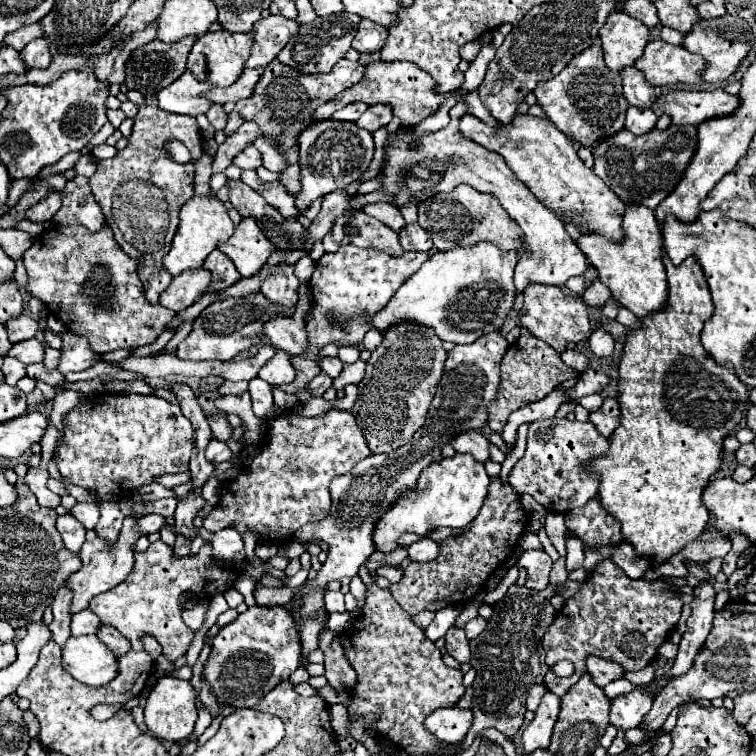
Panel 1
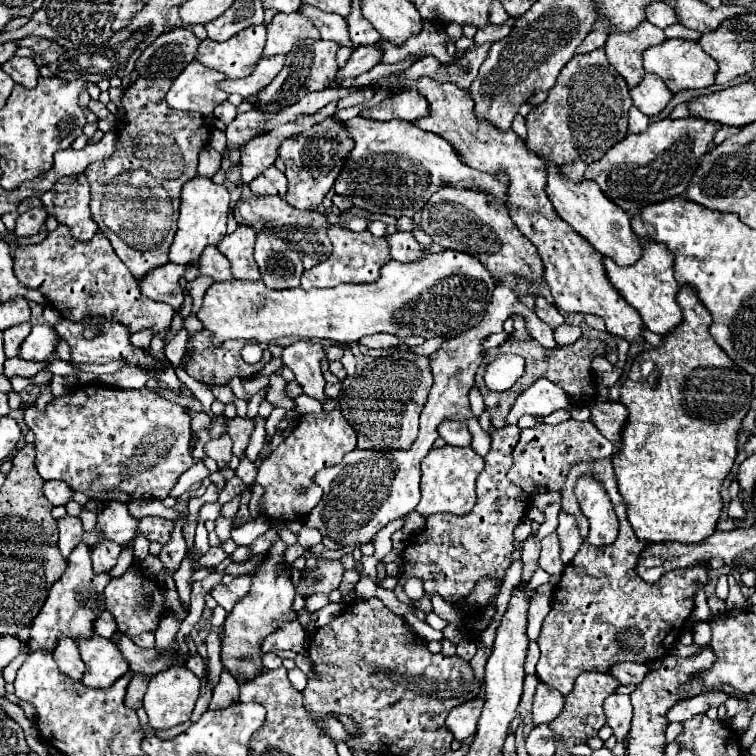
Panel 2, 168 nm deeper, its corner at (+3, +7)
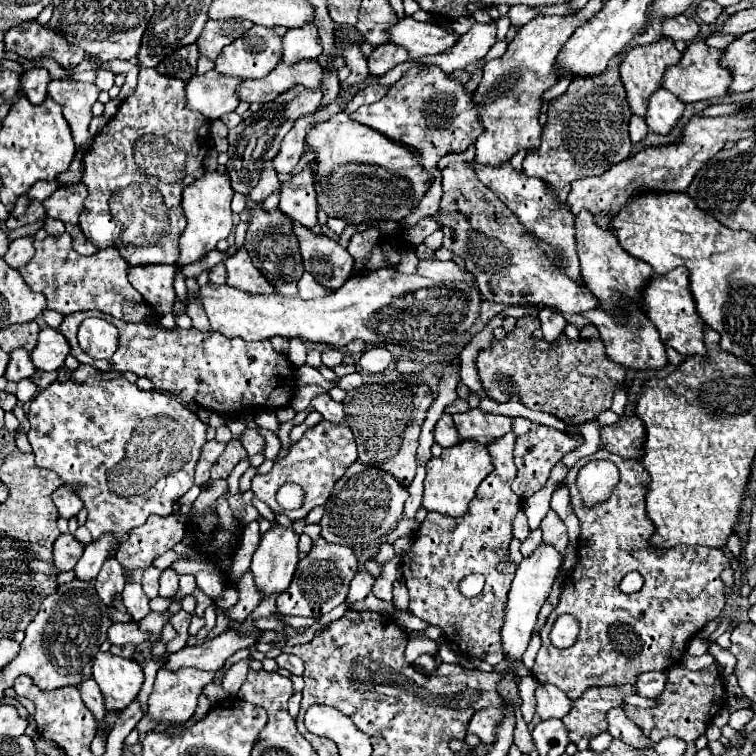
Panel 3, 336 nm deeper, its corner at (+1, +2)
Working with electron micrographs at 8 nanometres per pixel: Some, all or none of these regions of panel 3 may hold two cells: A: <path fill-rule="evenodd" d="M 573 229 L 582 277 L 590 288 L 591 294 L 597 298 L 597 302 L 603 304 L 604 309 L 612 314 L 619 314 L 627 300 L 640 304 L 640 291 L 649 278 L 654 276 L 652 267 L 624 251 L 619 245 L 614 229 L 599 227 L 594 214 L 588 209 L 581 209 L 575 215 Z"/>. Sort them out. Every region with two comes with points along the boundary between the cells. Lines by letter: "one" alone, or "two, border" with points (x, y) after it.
A: one

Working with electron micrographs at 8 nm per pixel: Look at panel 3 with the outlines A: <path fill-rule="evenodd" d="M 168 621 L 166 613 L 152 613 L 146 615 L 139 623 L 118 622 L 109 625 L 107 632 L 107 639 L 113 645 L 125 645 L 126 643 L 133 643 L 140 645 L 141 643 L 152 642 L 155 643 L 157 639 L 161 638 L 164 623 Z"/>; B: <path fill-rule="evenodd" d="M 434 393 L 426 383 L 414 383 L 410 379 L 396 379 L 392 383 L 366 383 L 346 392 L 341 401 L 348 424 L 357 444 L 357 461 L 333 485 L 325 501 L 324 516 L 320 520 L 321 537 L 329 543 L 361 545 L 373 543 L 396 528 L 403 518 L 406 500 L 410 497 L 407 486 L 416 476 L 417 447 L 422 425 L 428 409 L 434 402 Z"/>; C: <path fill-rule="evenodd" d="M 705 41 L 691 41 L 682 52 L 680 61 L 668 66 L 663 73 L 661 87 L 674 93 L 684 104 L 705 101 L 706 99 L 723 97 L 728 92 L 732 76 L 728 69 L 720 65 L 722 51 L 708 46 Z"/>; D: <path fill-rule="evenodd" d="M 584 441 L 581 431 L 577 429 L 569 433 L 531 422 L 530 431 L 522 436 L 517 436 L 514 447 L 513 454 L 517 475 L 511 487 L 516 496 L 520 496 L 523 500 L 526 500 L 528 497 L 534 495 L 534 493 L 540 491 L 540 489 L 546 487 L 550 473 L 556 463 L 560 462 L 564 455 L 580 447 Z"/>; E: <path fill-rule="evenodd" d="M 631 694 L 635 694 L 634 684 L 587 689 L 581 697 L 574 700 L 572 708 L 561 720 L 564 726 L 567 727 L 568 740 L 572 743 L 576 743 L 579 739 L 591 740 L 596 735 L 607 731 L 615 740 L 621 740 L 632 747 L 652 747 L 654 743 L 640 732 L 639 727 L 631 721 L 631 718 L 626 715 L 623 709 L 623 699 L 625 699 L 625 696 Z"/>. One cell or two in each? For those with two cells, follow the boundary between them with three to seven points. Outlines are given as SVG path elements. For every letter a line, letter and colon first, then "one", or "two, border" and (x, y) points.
A: two, border (139, 623), (138, 627), (140, 629), (145, 633), (151, 634), (156, 639)
B: two, border (357, 460), (359, 459), (362, 462), (376, 465), (386, 470), (406, 486)
C: one
D: one
E: two, border (622, 706), (613, 706), (606, 713), (607, 730)

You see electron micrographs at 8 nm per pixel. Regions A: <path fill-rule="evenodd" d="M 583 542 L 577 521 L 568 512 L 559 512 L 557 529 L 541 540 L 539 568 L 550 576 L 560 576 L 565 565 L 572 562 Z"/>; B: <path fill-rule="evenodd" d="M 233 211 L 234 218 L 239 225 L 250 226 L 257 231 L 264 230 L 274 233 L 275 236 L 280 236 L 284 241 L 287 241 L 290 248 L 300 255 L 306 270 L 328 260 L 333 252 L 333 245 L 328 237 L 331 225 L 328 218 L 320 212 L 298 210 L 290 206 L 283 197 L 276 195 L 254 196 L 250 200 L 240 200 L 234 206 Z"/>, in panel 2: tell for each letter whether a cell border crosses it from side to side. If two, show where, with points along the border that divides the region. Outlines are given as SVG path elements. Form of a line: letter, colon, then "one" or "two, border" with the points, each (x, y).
A: two, border (556, 531), (560, 558), (564, 565)
B: one

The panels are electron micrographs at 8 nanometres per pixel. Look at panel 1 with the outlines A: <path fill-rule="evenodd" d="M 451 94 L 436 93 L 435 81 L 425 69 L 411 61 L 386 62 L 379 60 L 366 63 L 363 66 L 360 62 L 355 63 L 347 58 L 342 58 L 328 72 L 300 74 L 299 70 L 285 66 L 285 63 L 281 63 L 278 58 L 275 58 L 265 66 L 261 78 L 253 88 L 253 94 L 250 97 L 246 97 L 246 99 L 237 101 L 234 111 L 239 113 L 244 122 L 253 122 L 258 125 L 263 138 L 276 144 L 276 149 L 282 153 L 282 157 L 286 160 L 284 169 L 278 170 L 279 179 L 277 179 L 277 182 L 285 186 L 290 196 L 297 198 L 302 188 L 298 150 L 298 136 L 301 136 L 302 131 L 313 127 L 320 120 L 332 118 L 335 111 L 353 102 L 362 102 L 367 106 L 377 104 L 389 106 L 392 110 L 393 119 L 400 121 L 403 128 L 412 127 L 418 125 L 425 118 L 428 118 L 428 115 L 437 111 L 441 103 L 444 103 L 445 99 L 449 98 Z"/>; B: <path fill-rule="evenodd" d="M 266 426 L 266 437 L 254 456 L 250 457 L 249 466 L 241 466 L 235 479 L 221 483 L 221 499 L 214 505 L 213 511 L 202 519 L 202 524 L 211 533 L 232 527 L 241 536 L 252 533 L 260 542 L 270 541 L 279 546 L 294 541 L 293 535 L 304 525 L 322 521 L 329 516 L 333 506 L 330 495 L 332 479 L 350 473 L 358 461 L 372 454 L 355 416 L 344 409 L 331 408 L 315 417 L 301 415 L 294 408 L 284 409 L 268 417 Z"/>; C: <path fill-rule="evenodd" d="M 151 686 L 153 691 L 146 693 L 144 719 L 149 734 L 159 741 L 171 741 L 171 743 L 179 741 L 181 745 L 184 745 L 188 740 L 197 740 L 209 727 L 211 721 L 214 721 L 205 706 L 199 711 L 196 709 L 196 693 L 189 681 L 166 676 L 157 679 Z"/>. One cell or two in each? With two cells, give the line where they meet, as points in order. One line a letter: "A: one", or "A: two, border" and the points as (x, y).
A: two, border (364, 66), (362, 76), (357, 82), (345, 88), (315, 110), (314, 116), (318, 121)
B: one
C: two, border (198, 711), (191, 733), (187, 738), (179, 741)

